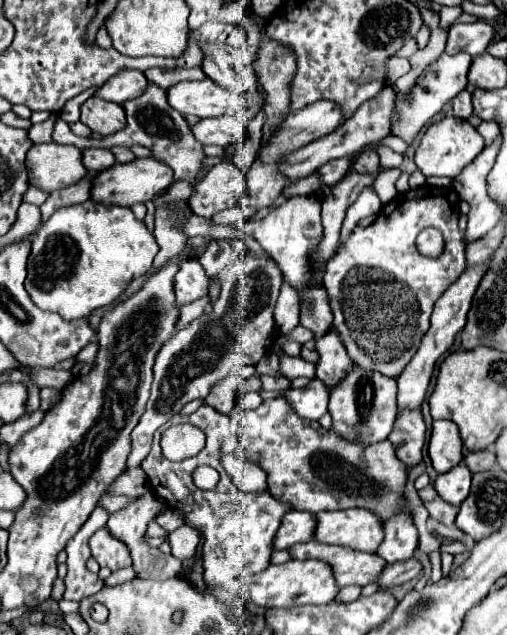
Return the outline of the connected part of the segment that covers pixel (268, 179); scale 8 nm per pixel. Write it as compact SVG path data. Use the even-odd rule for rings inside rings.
M261 162L251 166L251 170L245 175L247 181L245 204L247 206L255 206L255 210L263 210L275 204L275 196L279 196L281 188L285 186L285 178L277 178L277 174L273 174L277 166L279 162L273 162L273 166L261 166Z

